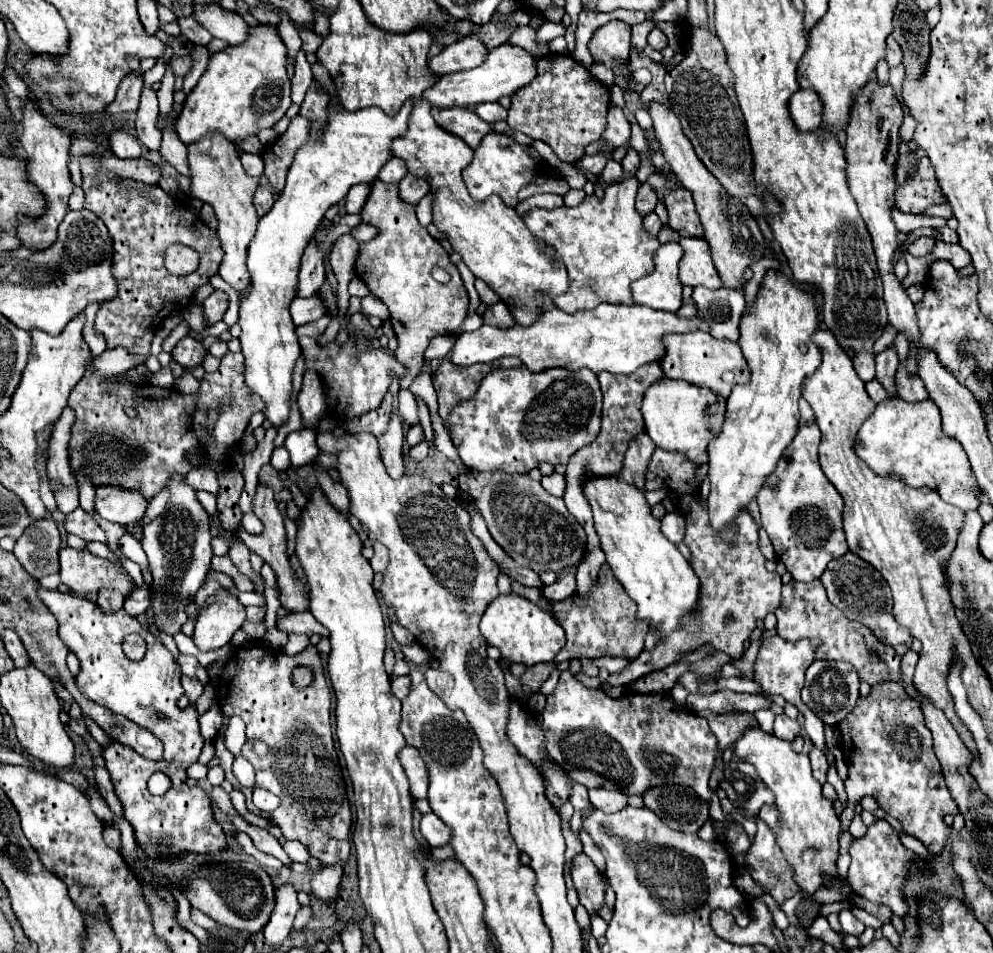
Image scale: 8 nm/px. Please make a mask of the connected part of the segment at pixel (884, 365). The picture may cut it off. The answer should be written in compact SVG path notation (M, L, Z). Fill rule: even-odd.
M890 345L886 351L876 355L876 379L884 385L890 397L894 397L894 373L898 369L898 355L896 347Z

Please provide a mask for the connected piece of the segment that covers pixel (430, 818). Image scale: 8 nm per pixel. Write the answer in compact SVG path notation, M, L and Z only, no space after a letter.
M434 813L422 815L422 819L420 819L420 833L428 841L430 847L440 847L440 845L448 843L448 827L444 827L440 817L434 815Z

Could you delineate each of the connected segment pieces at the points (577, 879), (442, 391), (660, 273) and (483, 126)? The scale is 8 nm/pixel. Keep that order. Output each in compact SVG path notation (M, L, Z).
M584 853L573 858L571 877L580 903L588 913L596 913L604 905L604 877Z
M504 357L490 364L474 364L472 367L454 367L454 363L442 361L434 373L434 387L438 393L438 411L444 427L450 431L452 409L474 397L482 377L492 367L517 367L521 364L517 357Z
M678 243L660 245L660 249L654 253L656 269L634 281L630 287L634 303L676 313L682 307L682 283L678 279L680 259L682 247Z
M450 107L450 109L432 109L434 121L448 133L466 141L472 149L480 145L480 139L492 131L490 123L482 121L474 111L466 107Z

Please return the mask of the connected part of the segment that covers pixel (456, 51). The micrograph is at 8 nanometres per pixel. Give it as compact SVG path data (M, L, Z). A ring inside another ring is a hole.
M464 37L448 47L442 49L442 53L428 59L428 69L434 75L448 75L456 71L474 69L484 61L484 55L488 55L488 49L480 43L476 37Z

